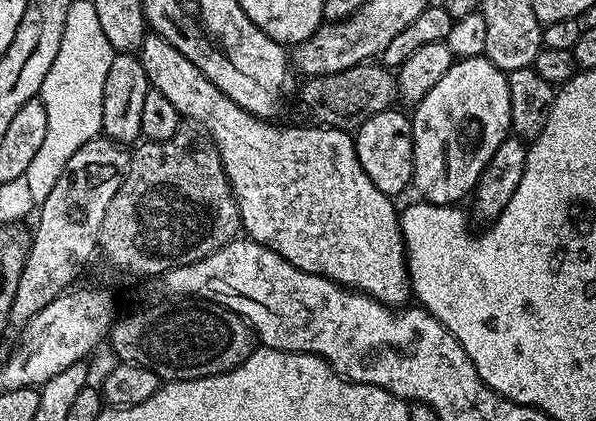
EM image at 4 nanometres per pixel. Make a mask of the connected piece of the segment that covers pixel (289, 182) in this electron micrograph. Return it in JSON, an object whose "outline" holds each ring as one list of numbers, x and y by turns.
{"outline":[[147,34,142,47,138,49,136,55,138,61,144,66,144,74,148,74,148,82,152,85,153,91,164,94,164,98,168,98,168,102,172,102,172,106,176,106,178,113,187,121,197,125,201,131,210,137,210,141,216,146,216,150,220,154,222,169,228,178,230,189,238,207,238,213,242,219,241,231,249,239,254,240,260,246,268,246,268,250,280,254,280,258,292,262,292,266,296,266,308,274,317,274,318,276,328,278,332,282,341,284,344,288,352,288,355,292,362,292,364,295,370,296,382,304,402,306,411,299,410,276,406,273,406,247,402,241,399,209,397,207,394,209,395,201,391,197,385,196,380,190,376,190,376,186,372,186,372,178,368,178,368,174,364,174,364,166,360,166,358,155,356,154,354,136,349,131,340,128,323,128,321,126,277,128,274,122,271,122,269,119,253,116,253,114,240,106,236,106,236,102,232,102,232,98,228,98,228,94,224,94,218,89,195,64,188,62,188,58,184,58,184,54,180,54,180,50,176,50,176,46,172,46,159,36]]}

